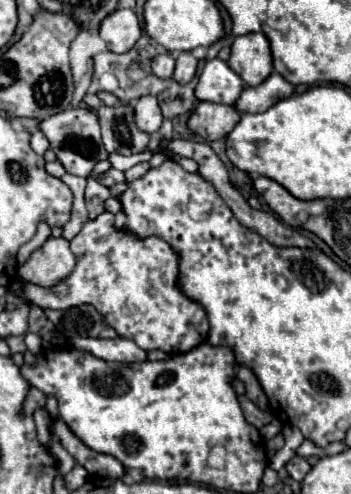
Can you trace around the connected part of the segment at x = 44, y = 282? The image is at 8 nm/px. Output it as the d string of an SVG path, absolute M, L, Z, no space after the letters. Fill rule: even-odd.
M48 238L42 248L32 252L28 262L18 268L20 278L36 286L52 288L60 280L68 278L76 260L70 250L70 242L60 238Z

